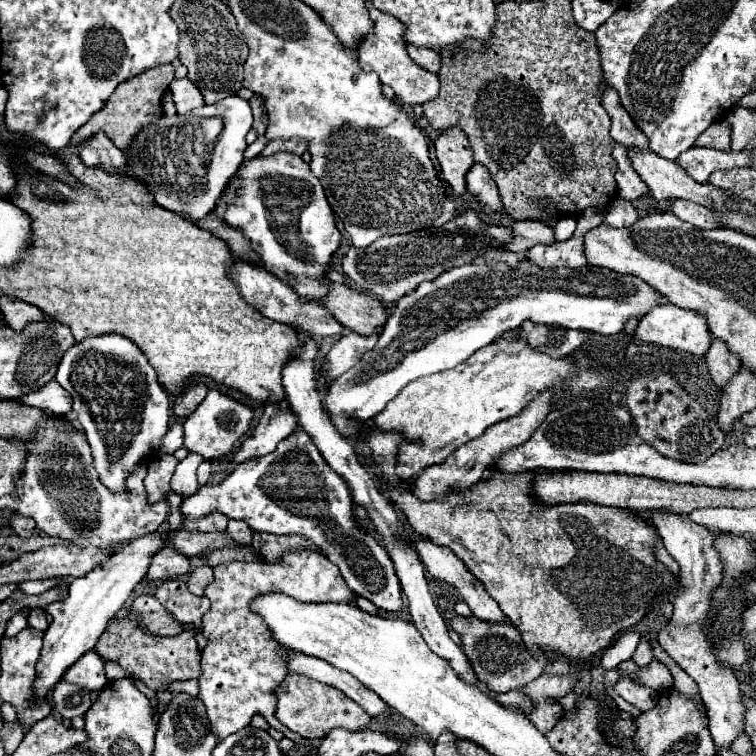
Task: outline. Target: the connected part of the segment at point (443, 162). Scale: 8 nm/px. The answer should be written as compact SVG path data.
M450 128L450 132L440 134L434 142L436 158L440 162L442 178L452 186L454 196L466 192L466 174L472 168L472 150L460 128Z

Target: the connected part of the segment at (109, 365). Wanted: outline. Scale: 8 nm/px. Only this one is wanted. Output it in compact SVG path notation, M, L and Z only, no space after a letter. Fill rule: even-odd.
M118 334L102 338L86 338L86 342L78 342L76 346L72 346L58 366L56 380L64 390L72 394L74 412L92 448L94 468L100 476L100 482L112 494L122 494L126 490L126 478L142 462L144 454L158 452L160 442L168 432L172 416L168 392L158 384L152 366L148 364L146 356L138 350L138 346L134 346L132 342L128 342L128 338L122 338Z

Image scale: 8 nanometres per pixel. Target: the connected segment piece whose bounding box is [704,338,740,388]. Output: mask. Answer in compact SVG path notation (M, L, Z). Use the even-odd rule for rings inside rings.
M718 338L712 340L712 346L710 346L708 354L704 356L704 360L706 360L708 372L718 388L726 388L726 384L732 380L732 376L740 370L738 358L734 358L734 354L730 354L728 346L724 342L718 342Z

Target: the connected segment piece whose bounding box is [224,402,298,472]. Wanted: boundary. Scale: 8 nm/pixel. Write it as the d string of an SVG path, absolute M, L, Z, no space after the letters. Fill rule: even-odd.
M274 402L266 404L266 408L262 412L262 418L254 426L252 434L246 436L240 442L238 450L230 456L230 460L224 462L226 472L232 472L236 466L244 464L250 458L270 454L280 440L288 438L294 432L298 420L294 418L292 410L282 410L282 408L284 406L278 406Z

